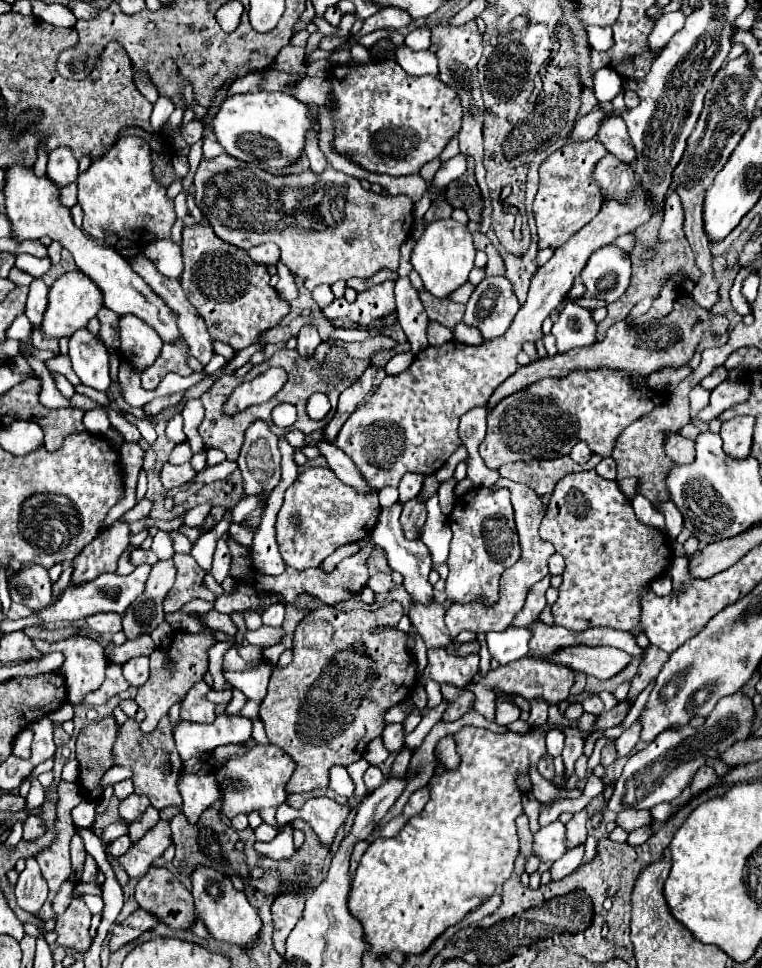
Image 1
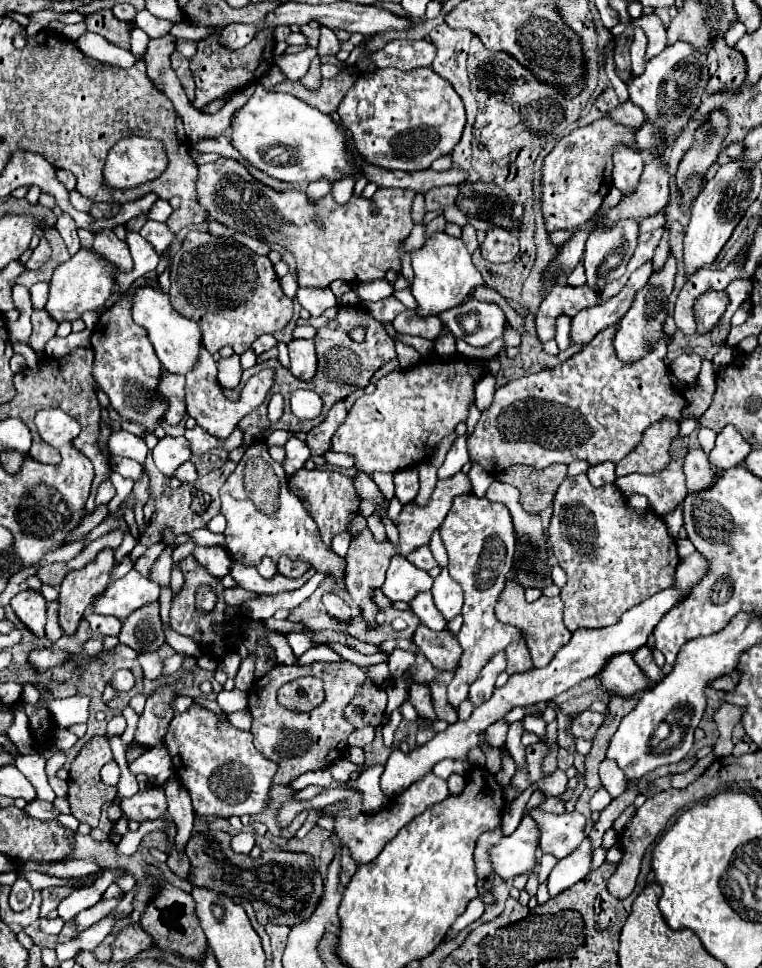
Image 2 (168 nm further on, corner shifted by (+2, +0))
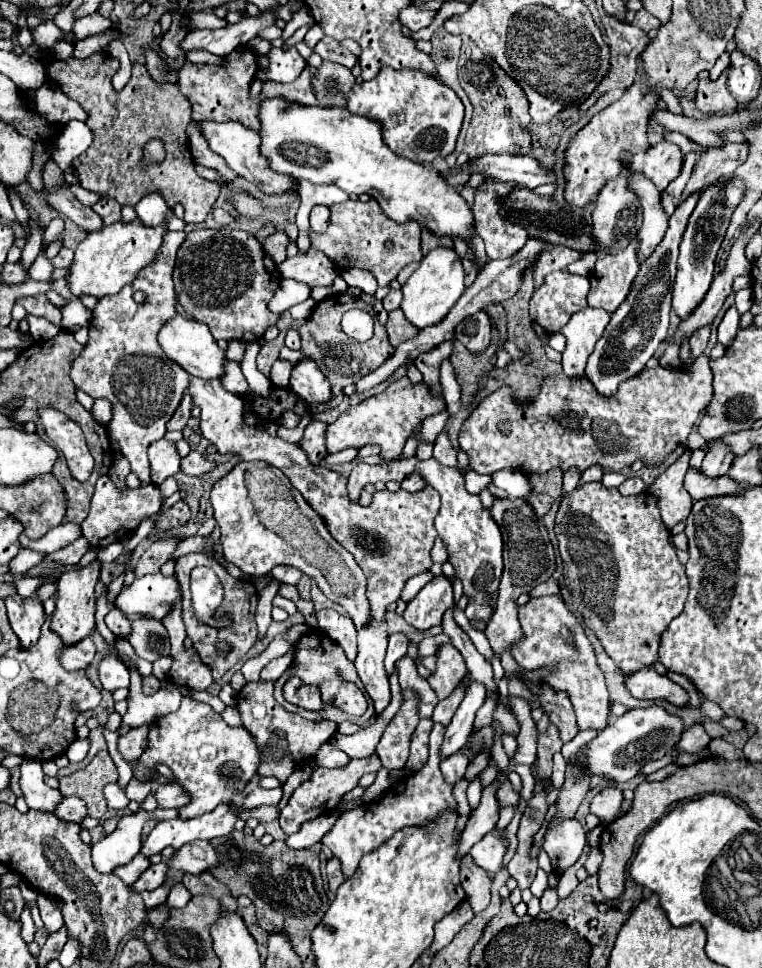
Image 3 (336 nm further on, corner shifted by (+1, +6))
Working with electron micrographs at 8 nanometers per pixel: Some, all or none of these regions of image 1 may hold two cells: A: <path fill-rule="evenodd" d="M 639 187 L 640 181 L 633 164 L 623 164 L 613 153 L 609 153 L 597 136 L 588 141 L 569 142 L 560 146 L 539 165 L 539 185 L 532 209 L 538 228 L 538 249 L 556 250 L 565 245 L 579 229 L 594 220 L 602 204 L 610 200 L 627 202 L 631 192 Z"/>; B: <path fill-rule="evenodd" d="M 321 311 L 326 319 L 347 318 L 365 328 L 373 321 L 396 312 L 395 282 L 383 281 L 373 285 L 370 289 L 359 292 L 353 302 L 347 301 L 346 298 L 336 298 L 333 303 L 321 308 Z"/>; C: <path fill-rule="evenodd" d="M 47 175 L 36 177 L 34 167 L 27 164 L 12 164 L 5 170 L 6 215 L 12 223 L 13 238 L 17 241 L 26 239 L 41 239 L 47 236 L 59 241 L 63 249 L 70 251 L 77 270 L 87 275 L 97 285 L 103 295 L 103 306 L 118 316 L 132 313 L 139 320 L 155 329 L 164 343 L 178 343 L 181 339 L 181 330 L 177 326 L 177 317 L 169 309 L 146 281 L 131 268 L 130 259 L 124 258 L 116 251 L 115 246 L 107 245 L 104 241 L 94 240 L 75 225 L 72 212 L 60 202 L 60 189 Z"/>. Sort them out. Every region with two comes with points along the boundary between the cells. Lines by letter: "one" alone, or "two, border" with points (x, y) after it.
A: two, border (608, 151), (594, 165), (592, 170), (592, 177), (597, 184), (603, 203)
B: one
C: one

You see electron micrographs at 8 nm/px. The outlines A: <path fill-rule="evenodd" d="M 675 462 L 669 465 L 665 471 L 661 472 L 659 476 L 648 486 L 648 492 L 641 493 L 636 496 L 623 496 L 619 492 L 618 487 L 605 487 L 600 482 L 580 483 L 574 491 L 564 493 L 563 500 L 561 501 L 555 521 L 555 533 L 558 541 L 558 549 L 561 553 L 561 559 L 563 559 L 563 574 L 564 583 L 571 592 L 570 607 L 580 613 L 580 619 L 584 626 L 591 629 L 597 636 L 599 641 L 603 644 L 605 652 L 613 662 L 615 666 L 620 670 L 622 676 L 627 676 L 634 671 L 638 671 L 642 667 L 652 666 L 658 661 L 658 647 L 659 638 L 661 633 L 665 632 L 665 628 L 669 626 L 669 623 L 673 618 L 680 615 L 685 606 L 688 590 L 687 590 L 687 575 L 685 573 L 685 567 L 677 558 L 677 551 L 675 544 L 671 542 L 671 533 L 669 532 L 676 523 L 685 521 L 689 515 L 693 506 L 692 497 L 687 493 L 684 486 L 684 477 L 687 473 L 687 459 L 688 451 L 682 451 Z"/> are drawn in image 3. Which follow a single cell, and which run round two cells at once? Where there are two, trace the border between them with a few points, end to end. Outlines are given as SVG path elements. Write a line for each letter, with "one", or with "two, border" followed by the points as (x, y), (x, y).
A: two, border (647, 492), (655, 499), (662, 520), (669, 530)

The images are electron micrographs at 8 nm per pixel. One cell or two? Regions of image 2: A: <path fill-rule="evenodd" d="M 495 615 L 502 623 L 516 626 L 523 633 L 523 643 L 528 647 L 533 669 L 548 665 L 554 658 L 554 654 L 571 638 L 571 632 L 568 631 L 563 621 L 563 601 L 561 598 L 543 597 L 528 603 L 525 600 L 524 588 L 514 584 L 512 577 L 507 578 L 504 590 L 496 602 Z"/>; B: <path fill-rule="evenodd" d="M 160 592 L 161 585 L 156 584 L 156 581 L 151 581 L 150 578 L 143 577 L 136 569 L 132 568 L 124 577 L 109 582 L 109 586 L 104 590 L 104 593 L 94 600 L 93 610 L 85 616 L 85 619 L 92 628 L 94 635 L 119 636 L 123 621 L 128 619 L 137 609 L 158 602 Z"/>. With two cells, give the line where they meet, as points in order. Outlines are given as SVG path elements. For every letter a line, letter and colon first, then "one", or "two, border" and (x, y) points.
A: one
B: two, border (92, 612), (116, 616), (122, 622)

